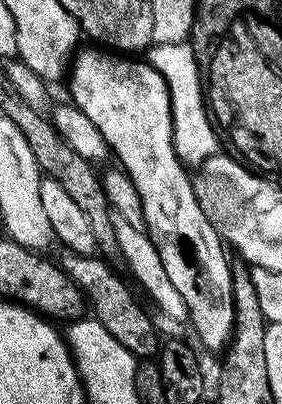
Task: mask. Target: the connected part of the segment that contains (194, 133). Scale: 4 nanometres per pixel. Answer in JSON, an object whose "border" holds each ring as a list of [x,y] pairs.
{"border":[[[189,42],[153,44],[146,53],[146,61],[158,71],[168,88],[172,113],[172,145],[185,166],[198,167],[220,149],[219,137],[208,116],[200,83],[200,72]]]}

